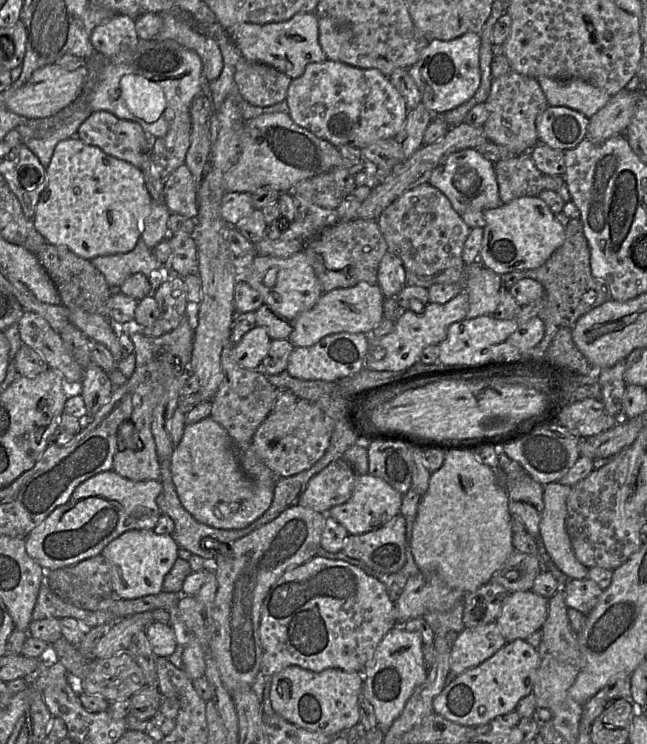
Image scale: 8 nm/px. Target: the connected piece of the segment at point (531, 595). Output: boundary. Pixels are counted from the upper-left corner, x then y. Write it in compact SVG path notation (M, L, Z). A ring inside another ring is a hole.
M531 590L510 593L495 620L505 640L525 640L541 629L548 614L548 601Z

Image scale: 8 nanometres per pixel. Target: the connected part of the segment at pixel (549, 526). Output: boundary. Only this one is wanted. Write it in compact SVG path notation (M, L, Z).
M559 482L544 486L544 509L538 538L554 564L568 579L585 579L588 568L576 559L565 524L566 501L570 491L570 486Z

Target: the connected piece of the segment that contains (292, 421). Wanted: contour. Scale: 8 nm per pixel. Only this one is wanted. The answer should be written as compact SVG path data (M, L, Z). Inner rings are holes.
M298 399L297 402L292 406L282 409L275 413L270 413L256 430L251 443L256 455L276 476L290 477L309 469L324 455L326 449L328 448L333 428L334 421L321 408L319 408L316 404L312 402L308 402L307 400Z

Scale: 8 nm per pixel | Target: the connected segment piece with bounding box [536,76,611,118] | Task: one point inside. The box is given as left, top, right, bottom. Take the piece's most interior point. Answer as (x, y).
(580, 95)

